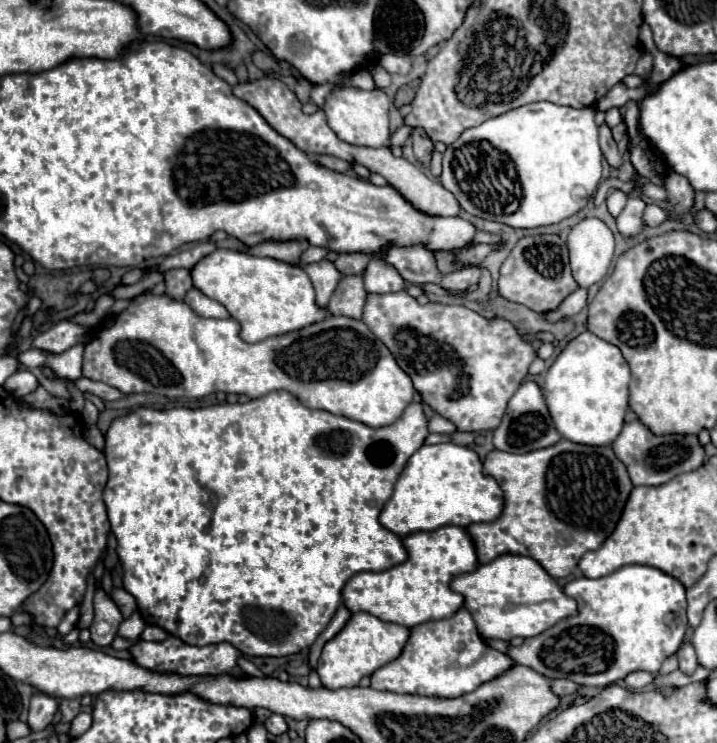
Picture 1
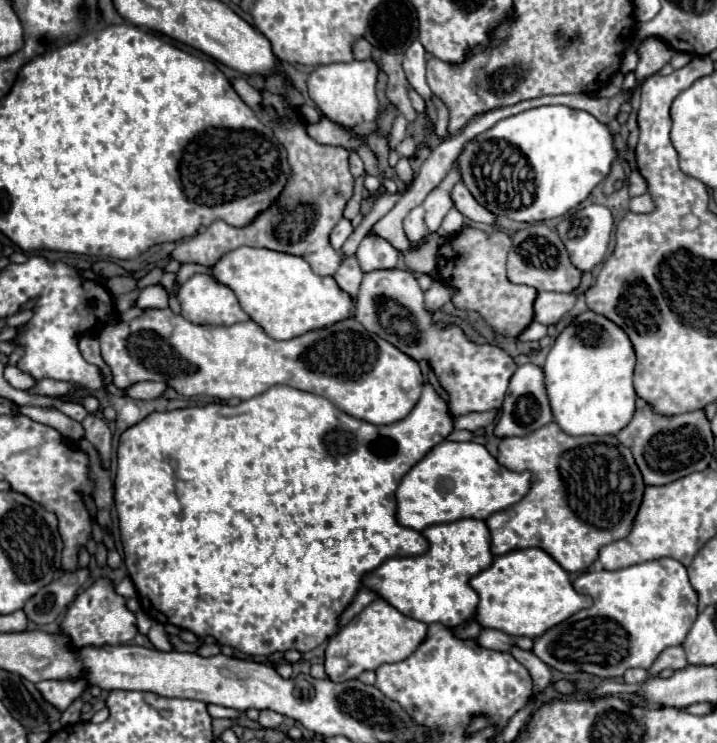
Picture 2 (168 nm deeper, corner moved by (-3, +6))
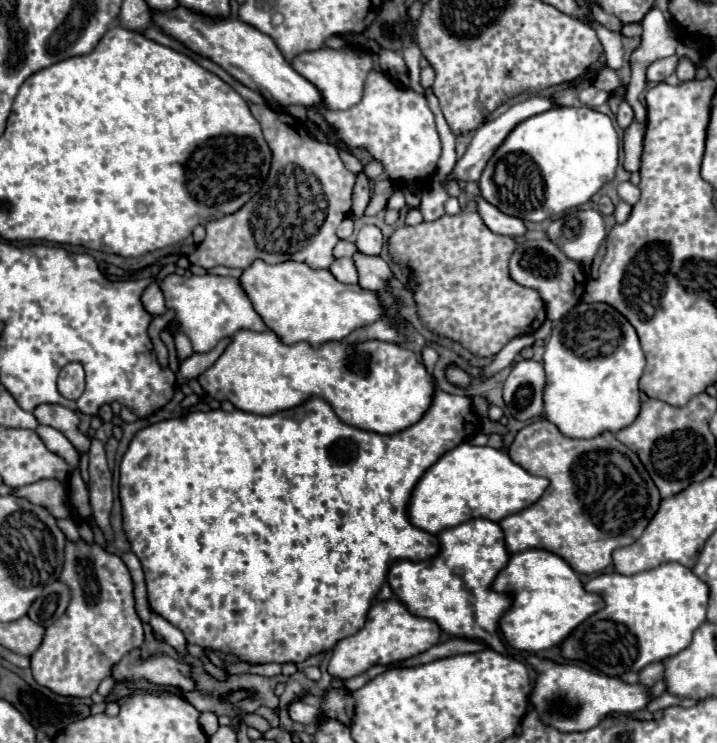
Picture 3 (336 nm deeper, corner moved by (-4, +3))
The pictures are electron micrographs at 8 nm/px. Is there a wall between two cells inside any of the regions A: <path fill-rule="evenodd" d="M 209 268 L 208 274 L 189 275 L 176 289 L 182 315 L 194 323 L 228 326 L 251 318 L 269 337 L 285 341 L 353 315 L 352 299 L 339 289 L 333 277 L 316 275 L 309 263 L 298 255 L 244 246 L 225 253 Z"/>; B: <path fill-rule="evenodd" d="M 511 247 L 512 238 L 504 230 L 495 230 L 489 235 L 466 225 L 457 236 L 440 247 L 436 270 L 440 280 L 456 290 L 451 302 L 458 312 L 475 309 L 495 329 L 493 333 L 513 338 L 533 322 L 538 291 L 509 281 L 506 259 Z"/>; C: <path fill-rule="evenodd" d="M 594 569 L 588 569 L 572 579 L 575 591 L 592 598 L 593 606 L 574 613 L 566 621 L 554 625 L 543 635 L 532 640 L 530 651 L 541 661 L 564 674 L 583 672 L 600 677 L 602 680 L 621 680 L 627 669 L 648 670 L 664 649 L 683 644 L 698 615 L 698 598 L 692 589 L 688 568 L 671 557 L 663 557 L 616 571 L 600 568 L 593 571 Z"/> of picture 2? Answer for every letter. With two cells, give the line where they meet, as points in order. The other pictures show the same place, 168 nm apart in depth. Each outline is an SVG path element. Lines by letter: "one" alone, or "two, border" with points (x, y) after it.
A: two, border (209, 272), (218, 282), (224, 284), (232, 292), (238, 305), (250, 317)
B: one
C: one

